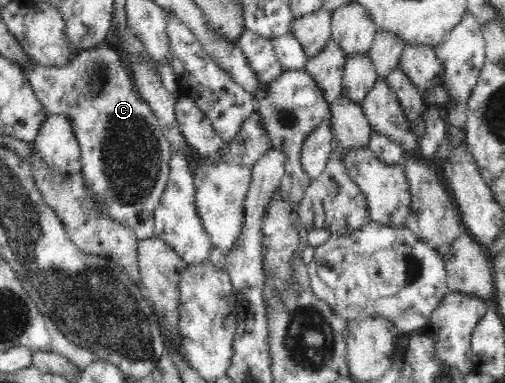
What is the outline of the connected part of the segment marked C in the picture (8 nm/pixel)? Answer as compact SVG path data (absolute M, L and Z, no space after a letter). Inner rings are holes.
M97 46L76 51L73 58L61 67L35 63L25 70L24 75L45 110L67 115L71 119L71 127L81 149L81 173L94 193L91 199L99 203L99 207L107 211L111 219L130 228L138 240L153 237L155 208L159 206L167 188L172 150L159 126L158 118L133 90L123 55L117 49Z

